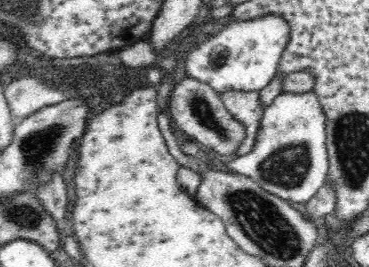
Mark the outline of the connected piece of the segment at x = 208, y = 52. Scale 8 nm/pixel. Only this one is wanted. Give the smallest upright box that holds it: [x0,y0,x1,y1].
[184,16,289,93]

